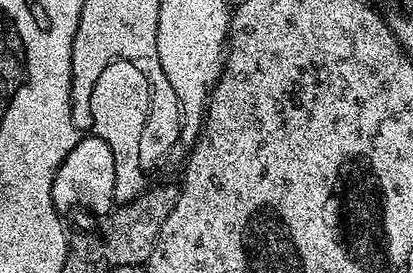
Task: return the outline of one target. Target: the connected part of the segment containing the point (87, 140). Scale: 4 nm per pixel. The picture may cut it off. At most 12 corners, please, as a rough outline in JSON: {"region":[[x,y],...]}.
{"region":[[88,134],[56,172],[57,212],[115,205],[115,155]]}

